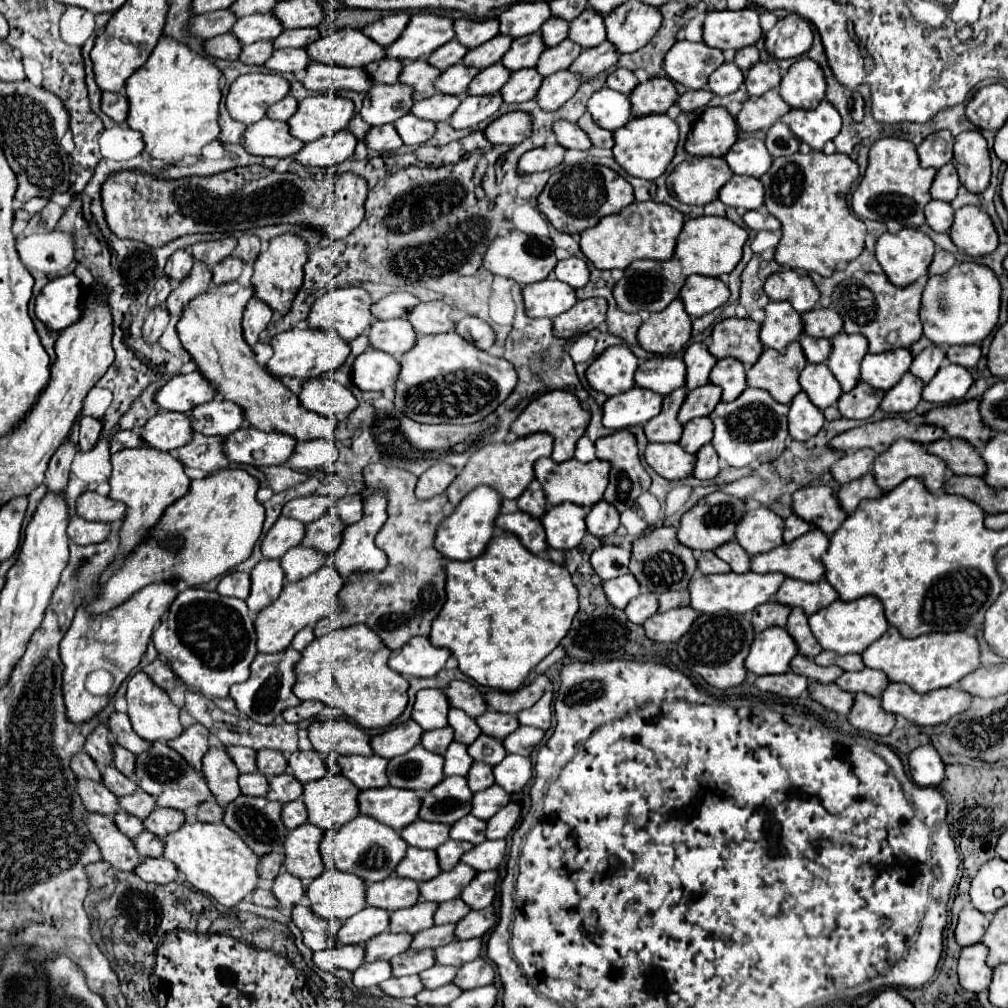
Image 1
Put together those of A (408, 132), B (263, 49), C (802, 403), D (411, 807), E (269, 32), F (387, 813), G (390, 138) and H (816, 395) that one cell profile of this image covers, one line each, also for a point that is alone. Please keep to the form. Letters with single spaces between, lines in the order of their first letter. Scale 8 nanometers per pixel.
A
B
C
D F
E
G
H

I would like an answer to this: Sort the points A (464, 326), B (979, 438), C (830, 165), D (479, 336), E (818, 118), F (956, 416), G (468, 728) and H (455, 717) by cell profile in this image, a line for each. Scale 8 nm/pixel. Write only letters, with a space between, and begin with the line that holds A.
A D
B F
C
E
G H

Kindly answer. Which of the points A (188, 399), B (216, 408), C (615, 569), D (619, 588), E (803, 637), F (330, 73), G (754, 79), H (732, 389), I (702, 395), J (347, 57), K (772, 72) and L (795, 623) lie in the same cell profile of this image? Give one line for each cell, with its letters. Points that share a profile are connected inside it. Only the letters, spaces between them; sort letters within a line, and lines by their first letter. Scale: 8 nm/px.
A
B
C
D
E L
F
G K
H
I
J

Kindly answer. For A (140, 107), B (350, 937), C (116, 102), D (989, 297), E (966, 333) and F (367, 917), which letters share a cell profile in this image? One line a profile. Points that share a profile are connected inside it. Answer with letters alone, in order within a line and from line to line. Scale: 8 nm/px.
A
B F
C
D E

